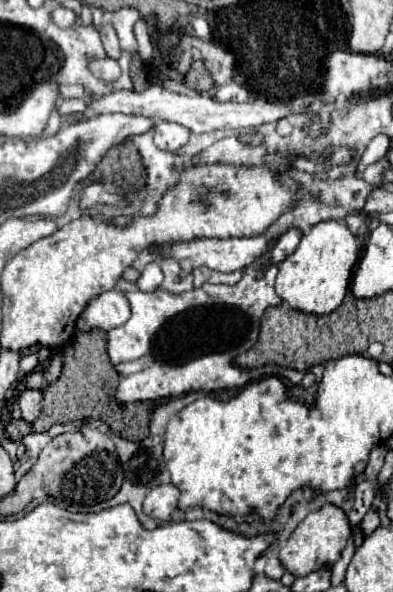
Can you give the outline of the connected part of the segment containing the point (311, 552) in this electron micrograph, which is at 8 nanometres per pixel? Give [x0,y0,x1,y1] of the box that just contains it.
[278,502,352,576]

